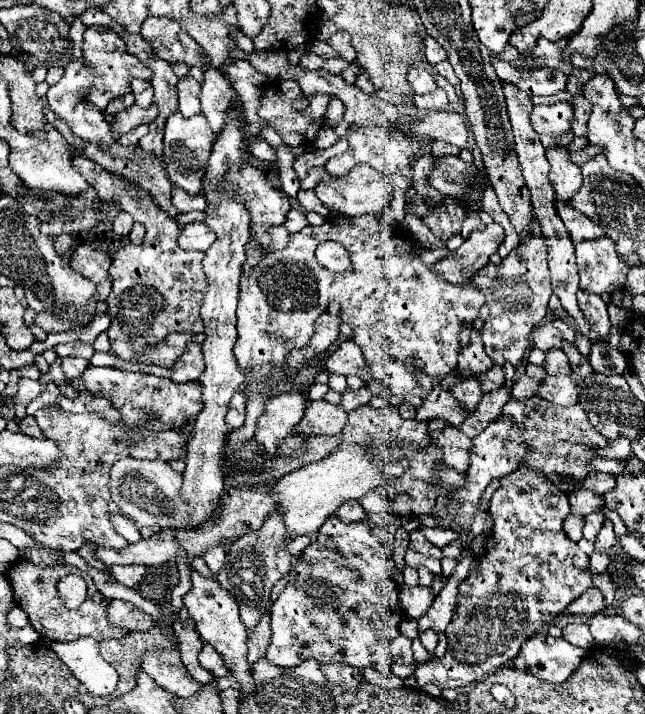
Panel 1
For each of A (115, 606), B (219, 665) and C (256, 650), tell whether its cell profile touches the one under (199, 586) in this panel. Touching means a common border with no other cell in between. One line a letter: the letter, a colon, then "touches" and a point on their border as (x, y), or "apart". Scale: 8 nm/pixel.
A: apart
B: touches (220, 655)
C: touches (247, 649)

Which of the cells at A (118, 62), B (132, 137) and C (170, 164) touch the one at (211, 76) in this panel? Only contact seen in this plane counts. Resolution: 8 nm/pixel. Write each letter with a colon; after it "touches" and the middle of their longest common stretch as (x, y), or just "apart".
A: apart
B: apart
C: touches (208, 123)

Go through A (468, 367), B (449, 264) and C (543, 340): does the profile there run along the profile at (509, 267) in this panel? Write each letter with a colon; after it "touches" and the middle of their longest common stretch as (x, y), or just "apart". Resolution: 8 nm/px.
A: touches (484, 348)
B: touches (479, 269)
C: touches (533, 329)

